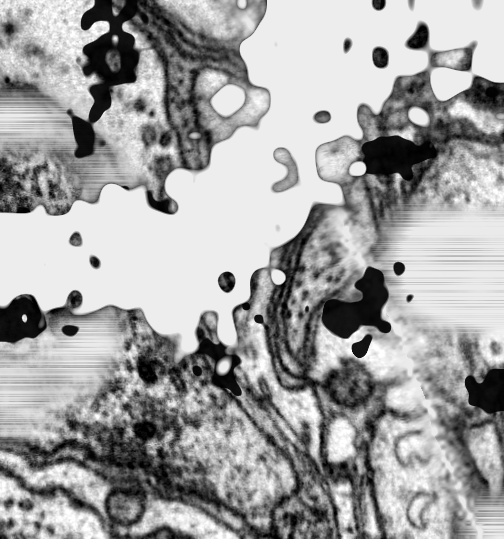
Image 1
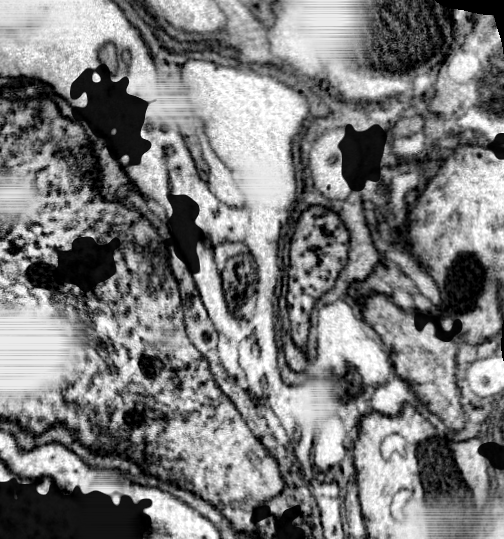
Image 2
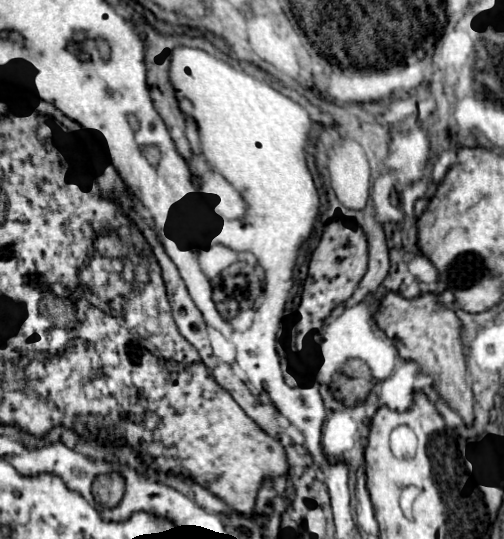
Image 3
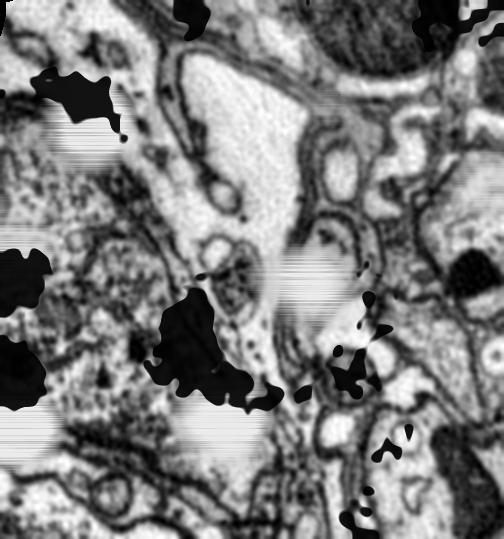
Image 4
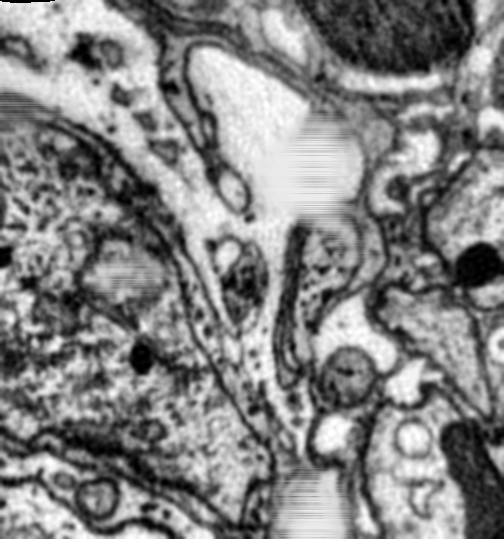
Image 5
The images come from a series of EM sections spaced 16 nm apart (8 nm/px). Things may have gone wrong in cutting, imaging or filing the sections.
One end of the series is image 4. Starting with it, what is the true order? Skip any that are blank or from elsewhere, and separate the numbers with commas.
4, 5, 3, 1, 2

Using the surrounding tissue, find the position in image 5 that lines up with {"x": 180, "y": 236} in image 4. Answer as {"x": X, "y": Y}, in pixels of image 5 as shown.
{"x": 192, "y": 236}

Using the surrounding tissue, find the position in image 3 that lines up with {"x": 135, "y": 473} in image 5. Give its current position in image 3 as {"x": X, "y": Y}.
{"x": 141, "y": 462}

